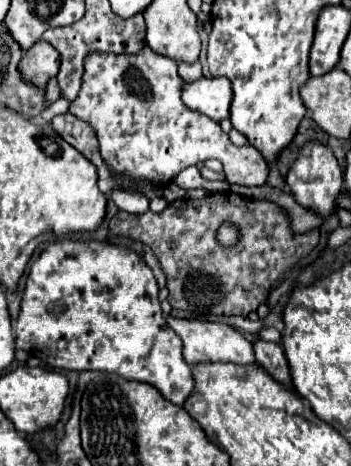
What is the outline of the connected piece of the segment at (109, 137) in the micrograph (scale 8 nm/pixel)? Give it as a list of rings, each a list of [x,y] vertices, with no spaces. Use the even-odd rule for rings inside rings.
[[[146,48],[142,54],[134,54],[134,56],[128,56],[128,54],[120,56],[120,54],[110,54],[110,52],[90,52],[90,54],[86,56],[86,60],[84,60],[84,74],[82,74],[80,92],[78,92],[76,100],[70,102],[68,112],[74,114],[76,118],[88,122],[88,124],[94,128],[96,138],[98,138],[98,142],[100,142],[100,154],[102,154],[102,160],[106,162],[108,170],[114,172],[114,174],[120,174],[120,176],[130,178],[132,188],[136,188],[138,184],[150,184],[150,186],[156,186],[156,188],[164,190],[170,182],[174,182],[174,178],[176,178],[184,168],[194,166],[194,164],[198,164],[198,162],[206,162],[206,160],[210,160],[210,158],[216,158],[216,160],[220,160],[220,162],[224,164],[224,172],[226,172],[226,178],[228,178],[230,184],[264,186],[264,184],[266,184],[266,178],[268,178],[268,164],[264,162],[262,154],[260,154],[254,146],[250,146],[250,144],[246,144],[246,146],[242,146],[242,148],[236,148],[236,146],[228,140],[228,134],[222,132],[222,128],[220,128],[218,122],[214,122],[212,118],[206,118],[204,114],[198,114],[198,112],[192,112],[190,108],[186,108],[184,102],[182,102],[182,86],[184,86],[184,80],[182,80],[182,76],[178,74],[176,62],[170,60],[170,58],[162,58],[162,56],[154,54],[150,48]]]

